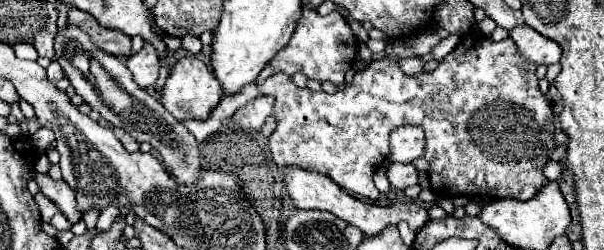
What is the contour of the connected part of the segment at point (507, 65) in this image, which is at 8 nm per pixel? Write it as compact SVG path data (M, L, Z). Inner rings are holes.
M477 25L461 35L459 45L441 59L439 67L431 73L419 73L415 77L405 75L393 59L385 57L371 61L369 67L355 73L353 83L345 89L339 89L335 95L325 91L309 91L297 87L289 75L277 73L265 83L249 83L233 97L223 97L219 107L209 115L207 121L185 121L187 131L197 139L205 141L211 133L219 129L219 123L231 117L237 109L243 107L255 95L273 95L275 107L273 117L277 121L275 131L269 137L271 155L279 169L287 171L289 167L299 167L307 171L317 171L331 177L341 189L351 191L351 195L377 201L379 189L373 183L375 169L389 155L389 135L399 125L419 125L425 129L425 159L431 163L431 189L435 195L481 195L491 199L513 197L527 201L537 195L539 187L547 181L543 175L543 165L549 161L549 145L553 149L553 133L547 129L551 117L551 107L545 95L539 91L535 65L527 63L518 53L515 41L511 37L503 41L491 41L483 35Z

